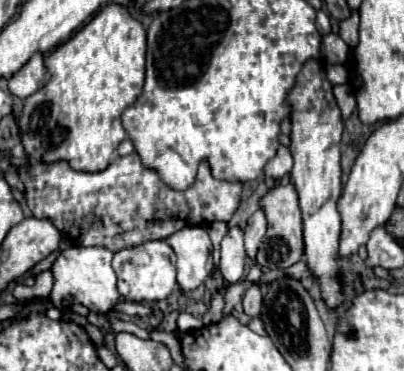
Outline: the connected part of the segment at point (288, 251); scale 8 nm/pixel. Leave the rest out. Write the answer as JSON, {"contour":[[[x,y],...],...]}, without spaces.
{"contour":[[[284,183],[284,185],[270,189],[260,199],[260,205],[264,207],[266,217],[268,217],[268,231],[266,231],[266,237],[262,239],[258,255],[256,255],[258,265],[262,265],[266,269],[292,267],[304,255],[304,237],[302,237],[304,225],[302,225],[302,211],[300,211],[300,205],[298,205],[298,193],[296,193],[294,185]]]}

